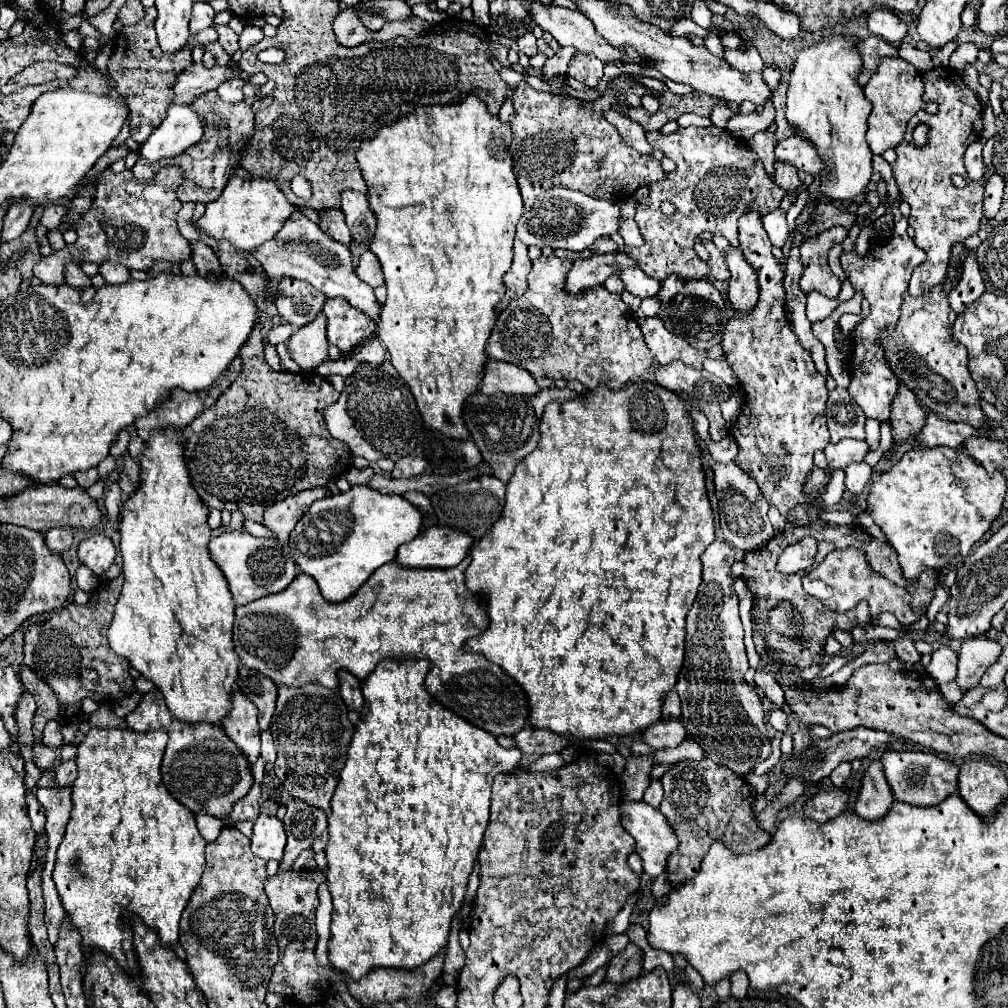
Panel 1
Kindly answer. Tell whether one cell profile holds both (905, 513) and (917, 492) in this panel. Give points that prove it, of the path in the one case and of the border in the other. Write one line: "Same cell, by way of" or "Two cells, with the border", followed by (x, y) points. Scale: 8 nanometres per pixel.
Same cell, by way of (914, 504)

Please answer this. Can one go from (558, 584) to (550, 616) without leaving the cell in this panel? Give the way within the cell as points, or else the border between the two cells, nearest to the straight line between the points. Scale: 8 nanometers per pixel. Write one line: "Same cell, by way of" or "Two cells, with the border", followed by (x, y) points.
Same cell, by way of (553, 600)

